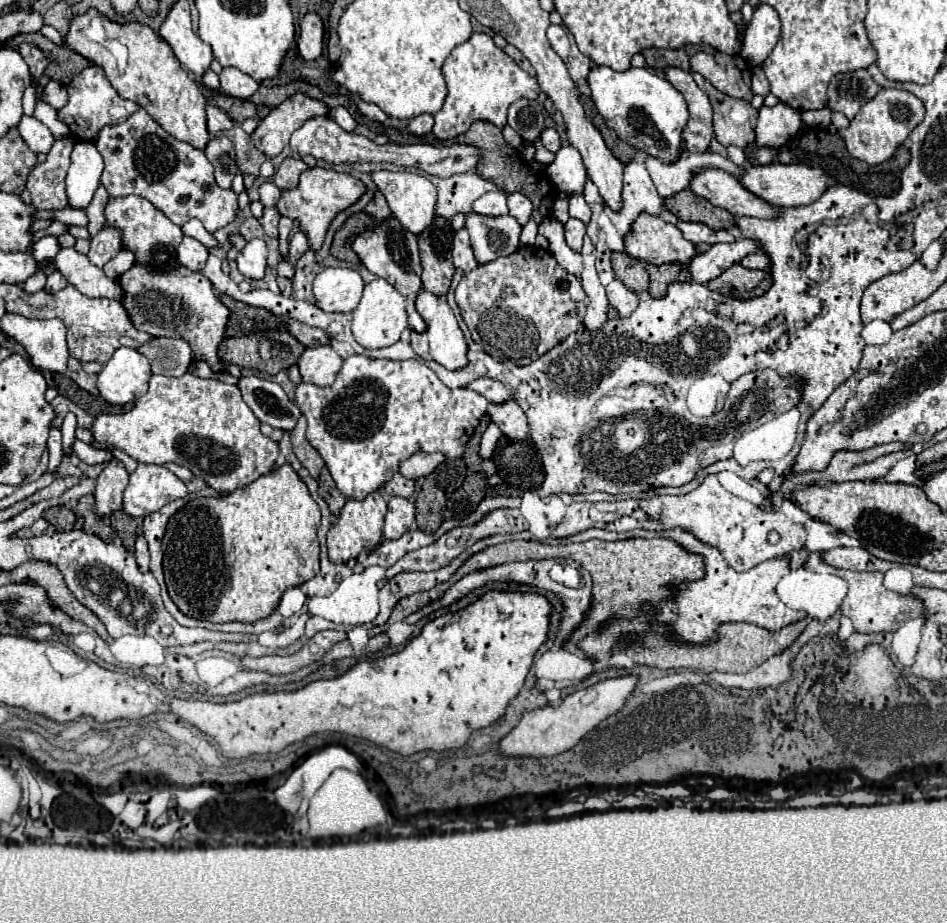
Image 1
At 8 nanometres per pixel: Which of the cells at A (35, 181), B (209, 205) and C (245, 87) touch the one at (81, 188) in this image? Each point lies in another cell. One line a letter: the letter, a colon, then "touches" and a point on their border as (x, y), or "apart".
A: touches (66, 175)
B: touches (102, 161)
C: apart

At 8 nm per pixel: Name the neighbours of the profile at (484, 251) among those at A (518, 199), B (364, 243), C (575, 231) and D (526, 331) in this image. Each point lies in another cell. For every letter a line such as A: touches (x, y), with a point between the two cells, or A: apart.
A: touches (515, 219)
B: apart
C: apart
D: touches (498, 257)

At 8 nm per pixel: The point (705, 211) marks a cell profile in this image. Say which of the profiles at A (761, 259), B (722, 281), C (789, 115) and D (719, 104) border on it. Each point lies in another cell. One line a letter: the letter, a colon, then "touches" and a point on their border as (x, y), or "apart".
A: apart
B: apart
C: apart
D: apart

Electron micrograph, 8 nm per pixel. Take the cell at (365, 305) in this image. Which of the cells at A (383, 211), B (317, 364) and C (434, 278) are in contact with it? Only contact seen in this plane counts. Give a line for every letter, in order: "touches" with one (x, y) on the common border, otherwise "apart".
A: apart
B: apart
C: apart

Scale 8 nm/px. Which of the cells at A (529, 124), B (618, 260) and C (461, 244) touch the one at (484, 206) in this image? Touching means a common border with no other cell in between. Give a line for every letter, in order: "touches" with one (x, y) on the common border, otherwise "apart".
A: apart
B: apart
C: apart

